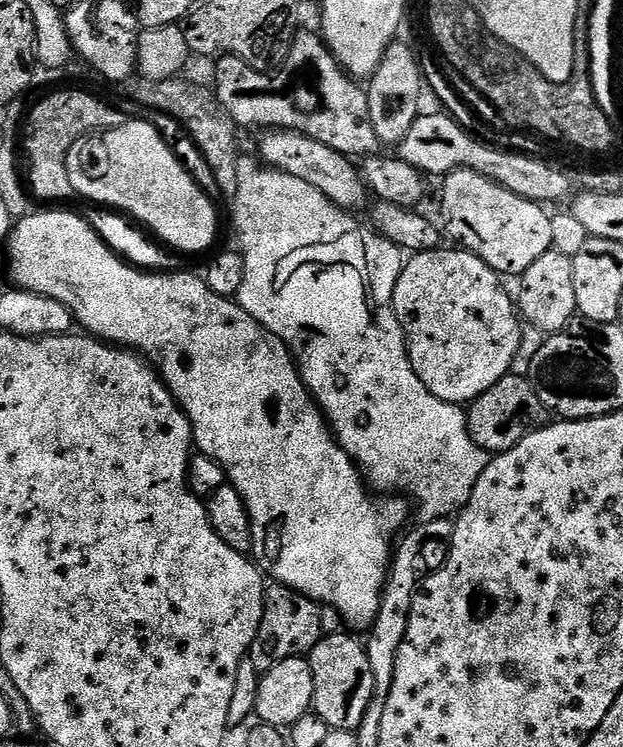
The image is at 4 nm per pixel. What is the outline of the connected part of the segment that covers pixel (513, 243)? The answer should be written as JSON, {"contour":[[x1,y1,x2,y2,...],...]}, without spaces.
{"contour":[[460,166,444,180,444,216,452,228,464,228,463,247,505,277,520,278,538,258,553,251,551,220,541,205,506,190,495,180]]}

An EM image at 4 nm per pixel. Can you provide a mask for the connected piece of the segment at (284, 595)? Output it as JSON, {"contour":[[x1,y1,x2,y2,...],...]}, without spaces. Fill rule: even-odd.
{"contour":[[273,583,264,594,264,613,256,640,250,649,250,659,257,669,264,670,286,658,307,657,322,639,320,627,321,605,284,584]]}

